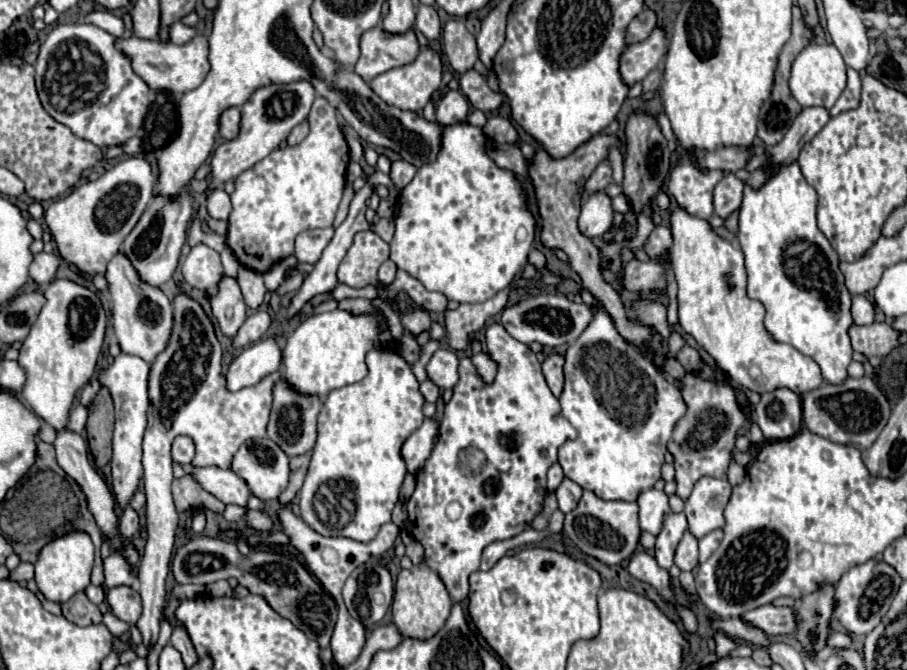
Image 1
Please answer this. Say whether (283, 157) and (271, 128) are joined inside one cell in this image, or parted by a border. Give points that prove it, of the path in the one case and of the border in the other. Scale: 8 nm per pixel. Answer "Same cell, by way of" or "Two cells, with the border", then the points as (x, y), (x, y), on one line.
Two cells, with the border (233, 181), (242, 172), (252, 168), (254, 164), (264, 160), (266, 156), (269, 156), (274, 150), (281, 148), (285, 144)

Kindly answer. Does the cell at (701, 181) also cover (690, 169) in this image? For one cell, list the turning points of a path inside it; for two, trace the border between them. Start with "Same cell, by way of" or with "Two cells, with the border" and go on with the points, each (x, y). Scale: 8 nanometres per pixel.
Same cell, by way of (696, 175)

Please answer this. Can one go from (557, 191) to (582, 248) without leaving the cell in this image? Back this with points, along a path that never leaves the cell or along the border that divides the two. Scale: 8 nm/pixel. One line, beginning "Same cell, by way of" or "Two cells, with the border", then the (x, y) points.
Same cell, by way of (567, 219)

